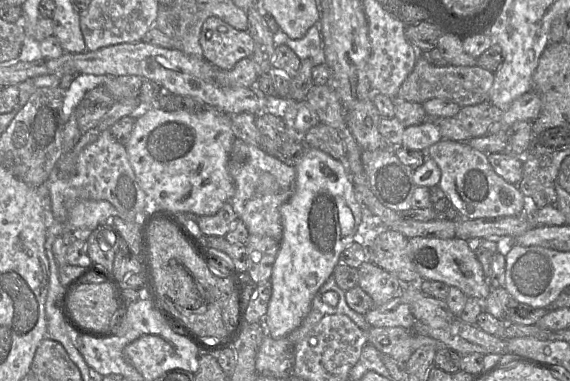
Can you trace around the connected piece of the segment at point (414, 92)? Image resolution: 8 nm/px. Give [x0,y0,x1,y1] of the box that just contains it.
[396,55,494,108]

